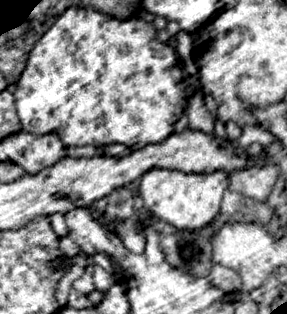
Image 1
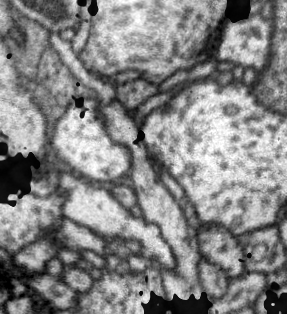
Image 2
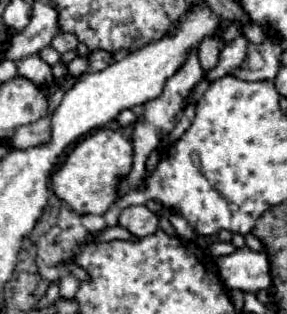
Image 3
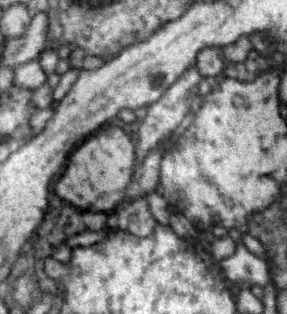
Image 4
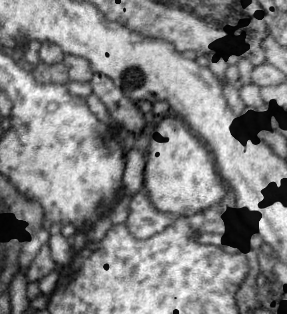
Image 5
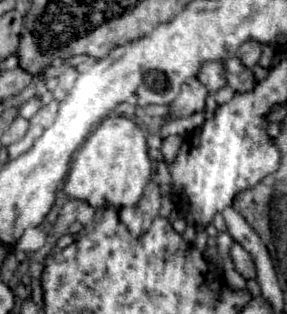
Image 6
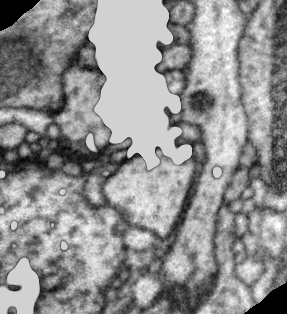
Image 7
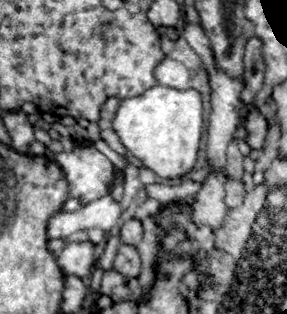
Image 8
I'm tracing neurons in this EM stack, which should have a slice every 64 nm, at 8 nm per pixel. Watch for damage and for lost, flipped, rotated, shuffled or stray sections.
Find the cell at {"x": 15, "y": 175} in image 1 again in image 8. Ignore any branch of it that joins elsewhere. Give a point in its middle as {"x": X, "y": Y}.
{"x": 126, "y": 262}

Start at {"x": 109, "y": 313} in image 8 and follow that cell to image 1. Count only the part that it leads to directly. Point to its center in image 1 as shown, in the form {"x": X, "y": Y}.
{"x": 31, "y": 151}

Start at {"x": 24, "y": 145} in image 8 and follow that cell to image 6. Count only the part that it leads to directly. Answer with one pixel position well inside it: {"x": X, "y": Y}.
{"x": 242, "y": 259}

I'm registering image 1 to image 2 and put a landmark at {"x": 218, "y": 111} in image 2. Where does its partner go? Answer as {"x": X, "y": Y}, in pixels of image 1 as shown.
{"x": 137, "y": 61}

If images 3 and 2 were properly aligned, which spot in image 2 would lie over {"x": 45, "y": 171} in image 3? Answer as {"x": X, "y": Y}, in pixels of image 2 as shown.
{"x": 45, "y": 143}

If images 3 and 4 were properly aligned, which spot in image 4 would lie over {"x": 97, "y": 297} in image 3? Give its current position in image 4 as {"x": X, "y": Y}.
{"x": 97, "y": 297}

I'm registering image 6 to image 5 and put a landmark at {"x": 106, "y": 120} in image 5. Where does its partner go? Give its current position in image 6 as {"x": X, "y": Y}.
{"x": 192, "y": 125}

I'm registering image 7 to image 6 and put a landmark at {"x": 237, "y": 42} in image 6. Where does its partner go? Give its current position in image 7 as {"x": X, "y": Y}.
{"x": 193, "y": 18}

